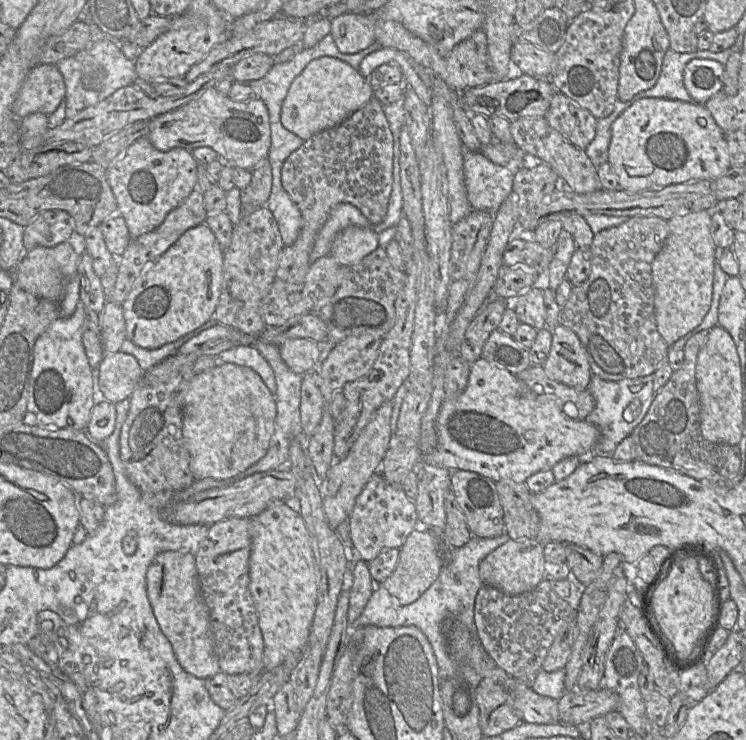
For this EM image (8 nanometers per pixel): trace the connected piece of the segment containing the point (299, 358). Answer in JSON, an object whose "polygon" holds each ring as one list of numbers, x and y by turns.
{"polygon":[[310,338,288,339,279,346,286,365,297,374,304,374,319,364,320,342]]}

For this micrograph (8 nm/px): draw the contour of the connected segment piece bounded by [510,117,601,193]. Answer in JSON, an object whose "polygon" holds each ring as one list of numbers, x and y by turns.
{"polygon":[[523,117,511,122,513,143,526,153,549,164,560,176,564,187,576,193,590,193,601,188,597,167,591,162,585,150,568,142,551,127,544,117]]}

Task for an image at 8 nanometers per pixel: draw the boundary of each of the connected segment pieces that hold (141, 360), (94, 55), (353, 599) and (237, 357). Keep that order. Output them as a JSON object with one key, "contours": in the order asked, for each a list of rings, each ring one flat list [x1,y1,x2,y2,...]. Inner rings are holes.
{"contours":[[[204,328,199,330,194,330,183,337,179,338,178,340,165,344,164,346,158,349,145,349,136,344,134,344,128,338,124,341,121,346,120,352,127,353,133,355,140,367,143,371,149,371,154,366,162,362,163,360,167,359,170,356,177,354,178,349,189,339,193,338,194,336,200,334,204,331]],[[105,38,55,64,63,76,66,86,64,103,67,119,71,119,82,110,96,105,118,89,135,83,139,76,135,62,127,59,121,51,120,46,124,42,128,41]],[[358,560,350,563,353,570,353,585,348,602,348,628,354,628,353,623,360,617,367,605,376,585,369,570,369,562]],[[236,345,218,355,219,361,246,366,259,374,269,391,275,395,277,385,273,369,263,355,251,345]]]}

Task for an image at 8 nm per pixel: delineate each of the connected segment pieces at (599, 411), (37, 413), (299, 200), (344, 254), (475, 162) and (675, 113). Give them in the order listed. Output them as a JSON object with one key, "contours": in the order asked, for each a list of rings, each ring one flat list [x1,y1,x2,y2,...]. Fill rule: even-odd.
{"contours":[[[650,374,635,379,606,381,592,375,589,391,595,400,595,408,587,417,600,432,600,437,594,447,595,454,611,455,620,442,630,436,647,414,655,397,653,388,654,375]],[[80,300,73,315,60,316,37,339,30,373,26,423,46,428,86,430,96,402,93,369,82,341,85,320,85,306]],[[375,96,340,125,315,134,286,158,281,182,298,206,303,226,296,241,282,249,278,279,291,284,304,280,316,237,337,204,353,204,372,223,384,219,392,191,393,159,393,135,383,105]],[[349,226,338,233,330,254,343,266,356,264,379,247,378,237,370,229]],[[463,146,463,171,467,198,472,209,496,214,501,204,512,192,515,173,506,166,493,163,481,151,470,151,465,146]],[[642,98,613,122,608,163,618,177,619,188,629,193,696,180,714,180,730,167,727,143,703,103,665,98]]]}

